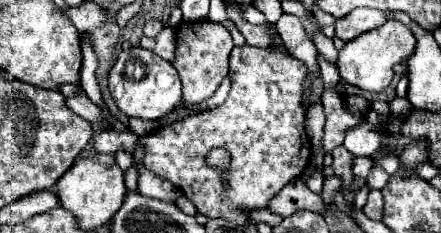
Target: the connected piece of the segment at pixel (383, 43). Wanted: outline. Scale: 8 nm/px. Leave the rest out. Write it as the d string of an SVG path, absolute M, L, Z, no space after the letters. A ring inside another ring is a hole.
M388 19L384 23L384 27L380 27L380 31L368 31L368 35L358 35L356 39L348 41L344 45L344 49L338 55L338 71L340 77L346 83L352 83L364 91L384 91L392 77L394 77L394 65L408 61L412 57L412 51L416 49L416 37L412 35L412 31L394 19Z

